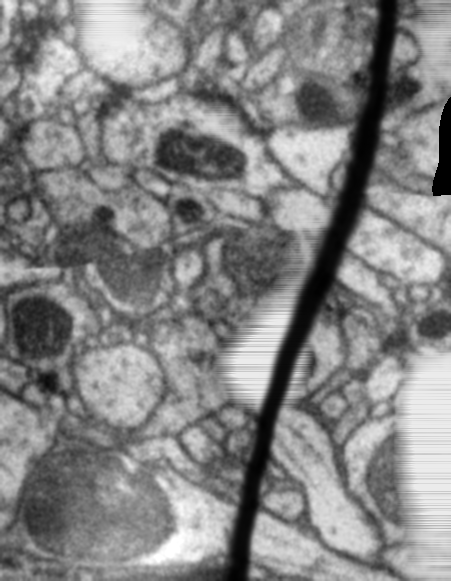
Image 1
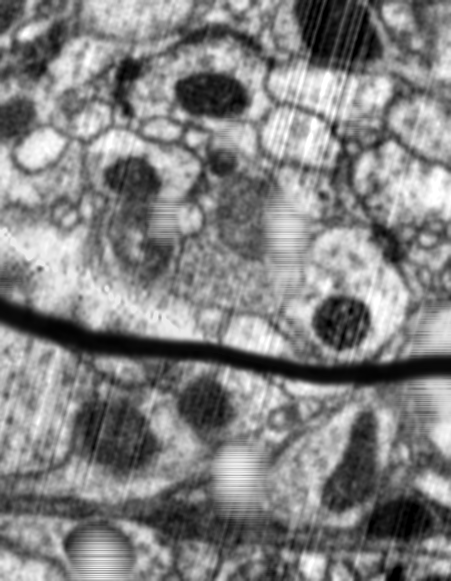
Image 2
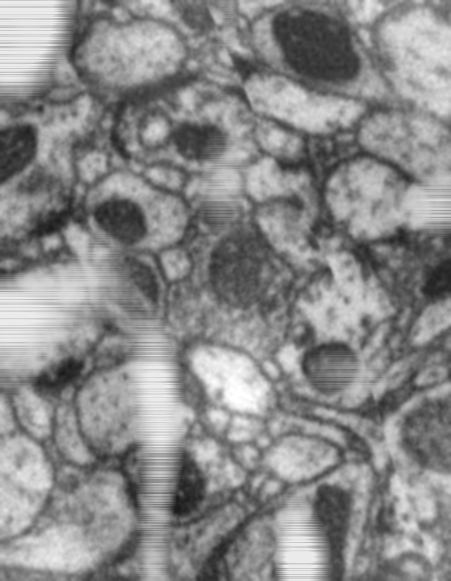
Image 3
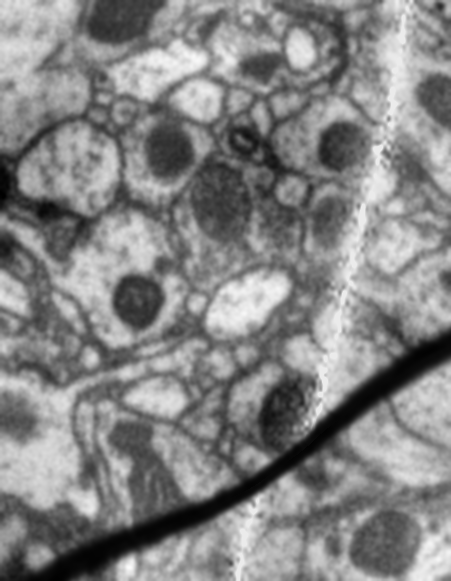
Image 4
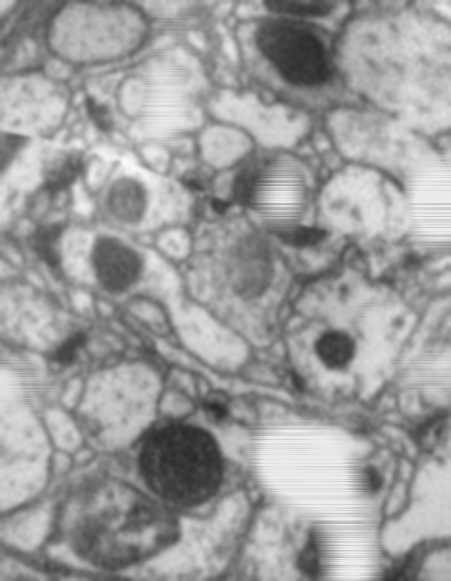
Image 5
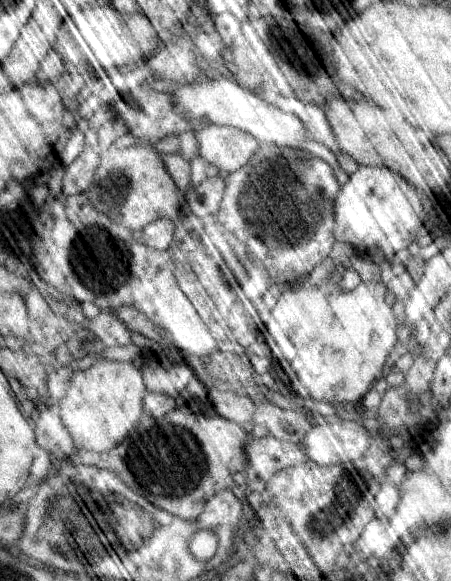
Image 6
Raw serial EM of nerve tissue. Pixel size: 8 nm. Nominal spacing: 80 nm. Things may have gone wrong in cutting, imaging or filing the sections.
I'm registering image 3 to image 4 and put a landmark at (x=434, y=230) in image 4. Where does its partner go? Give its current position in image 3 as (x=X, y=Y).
(x=26, y=276)

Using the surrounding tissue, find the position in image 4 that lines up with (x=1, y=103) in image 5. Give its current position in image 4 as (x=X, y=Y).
(x=428, y=76)

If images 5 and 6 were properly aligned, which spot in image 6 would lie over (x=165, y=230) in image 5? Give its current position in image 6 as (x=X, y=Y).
(x=149, y=226)

